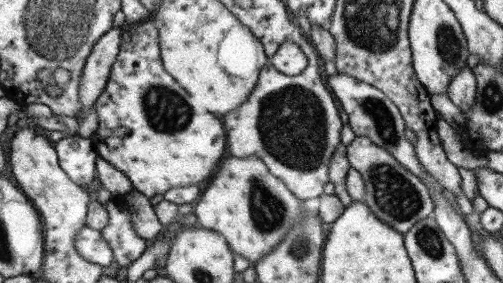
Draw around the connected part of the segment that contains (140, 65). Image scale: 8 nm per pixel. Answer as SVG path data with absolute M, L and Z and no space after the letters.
M149 18L141 23L123 26L119 53L111 65L108 80L100 96L94 101L97 114L97 129L92 137L94 151L131 182L132 189L145 197L162 194L169 188L196 185L206 186L221 158L227 156L225 133L221 118L211 113L195 111L189 107L189 94L165 72L159 54L159 38L153 21Z

